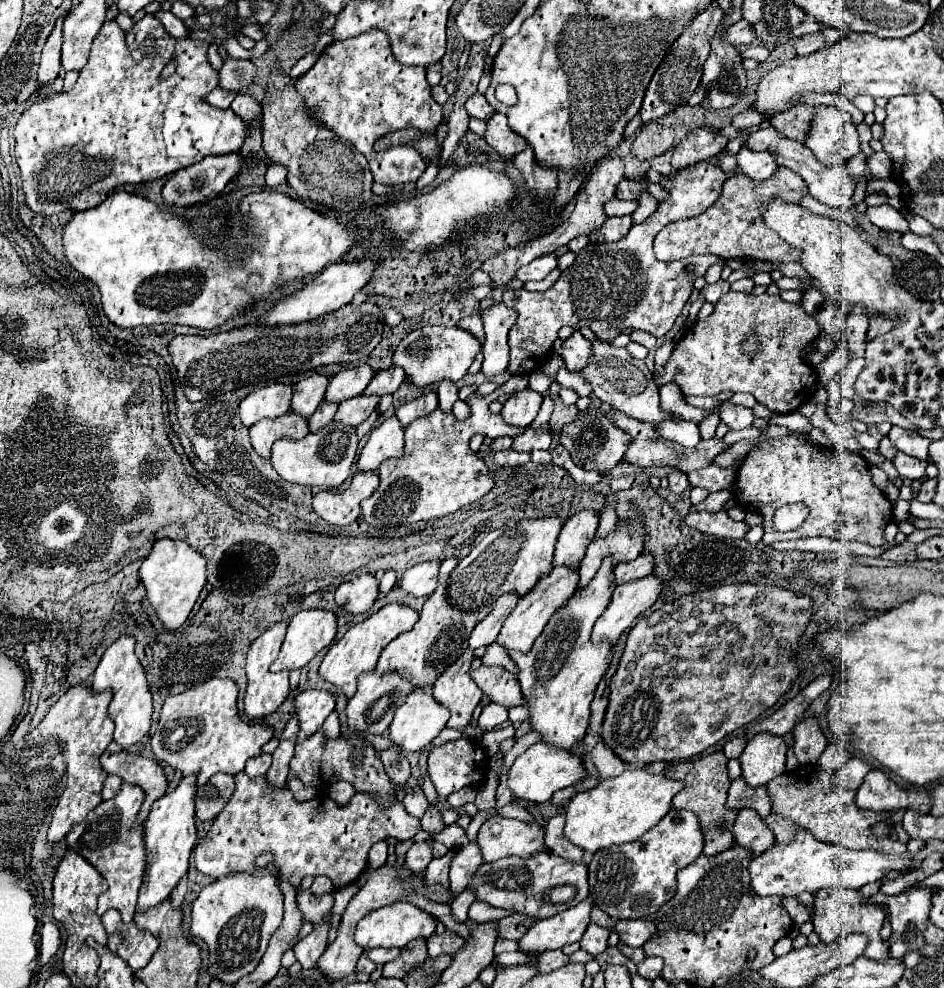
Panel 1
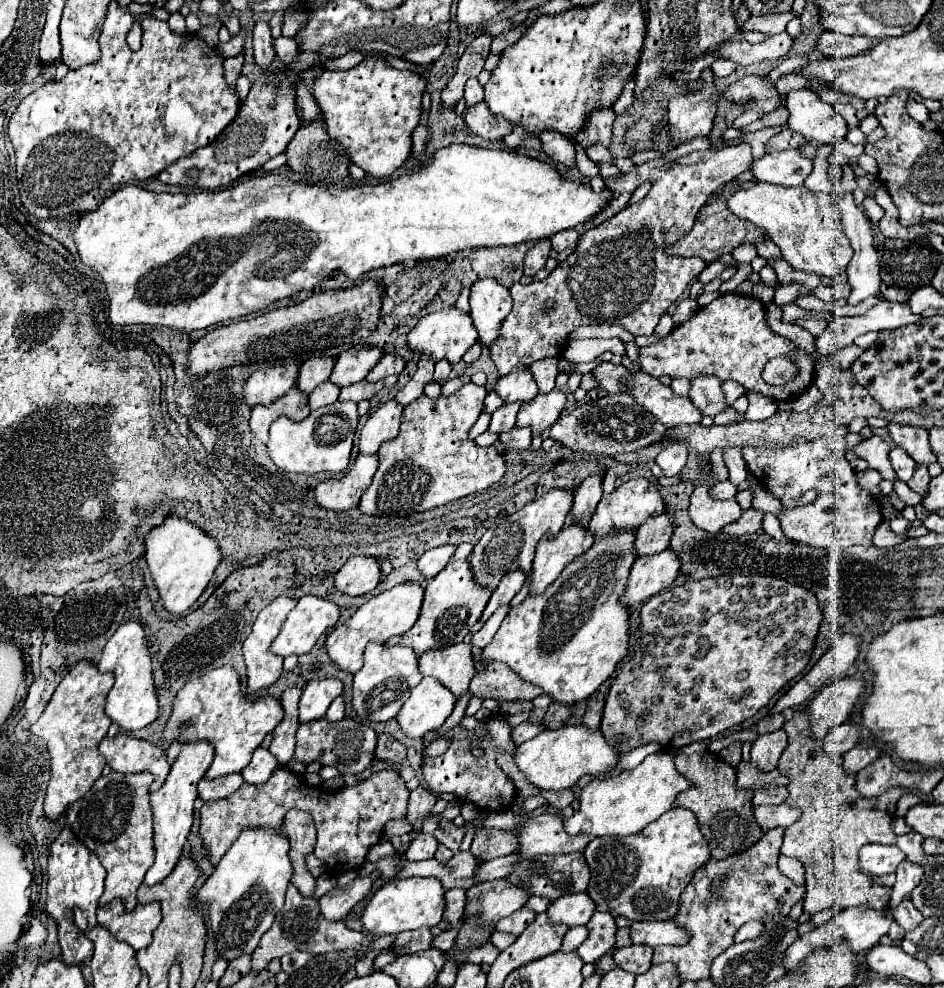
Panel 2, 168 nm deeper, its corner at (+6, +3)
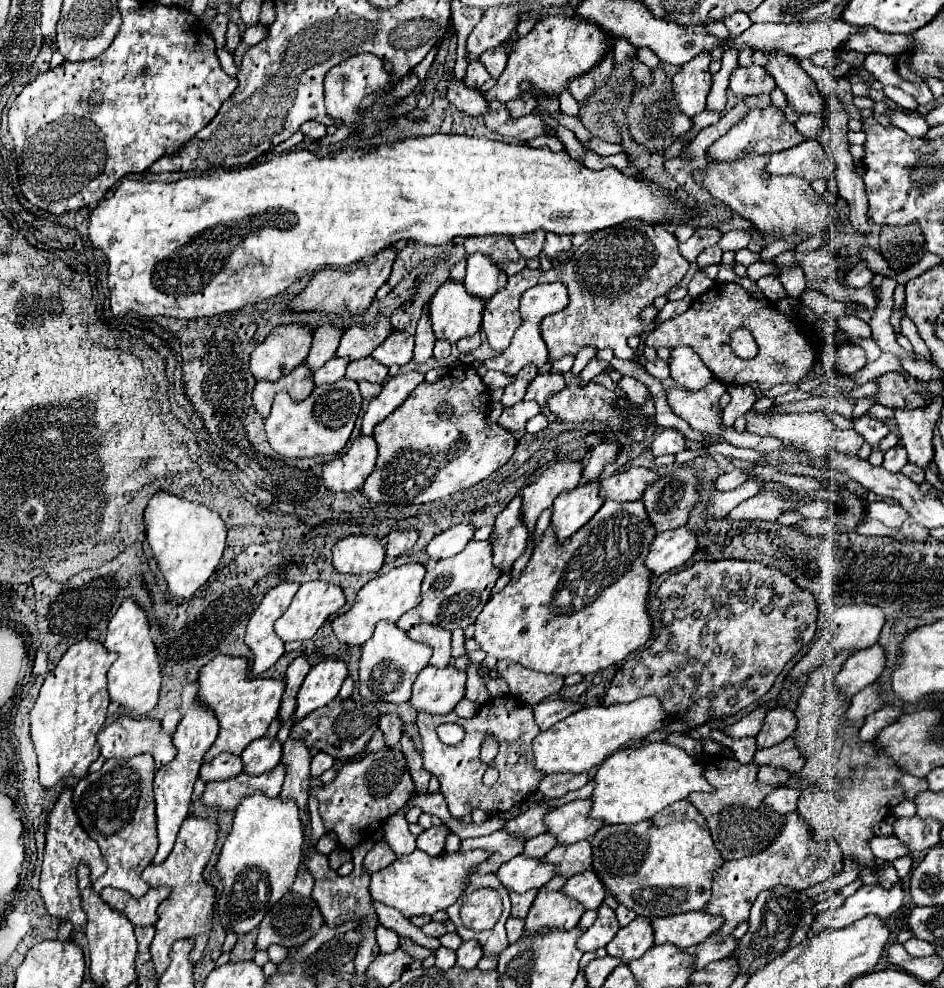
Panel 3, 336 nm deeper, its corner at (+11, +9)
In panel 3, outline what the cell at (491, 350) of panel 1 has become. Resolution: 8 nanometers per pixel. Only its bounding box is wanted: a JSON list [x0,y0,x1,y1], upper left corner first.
[464,252,506,300]

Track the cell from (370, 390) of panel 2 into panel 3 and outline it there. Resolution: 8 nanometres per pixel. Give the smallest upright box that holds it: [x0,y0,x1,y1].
[346,356,388,382]

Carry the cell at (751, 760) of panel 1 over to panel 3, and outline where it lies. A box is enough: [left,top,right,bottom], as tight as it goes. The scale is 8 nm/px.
[756,706,798,748]

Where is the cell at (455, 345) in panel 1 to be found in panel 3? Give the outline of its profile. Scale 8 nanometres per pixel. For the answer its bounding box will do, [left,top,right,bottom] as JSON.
[430,278,484,344]

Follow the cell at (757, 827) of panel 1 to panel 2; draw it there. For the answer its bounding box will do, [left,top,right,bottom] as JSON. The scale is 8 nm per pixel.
[753,804,799,830]

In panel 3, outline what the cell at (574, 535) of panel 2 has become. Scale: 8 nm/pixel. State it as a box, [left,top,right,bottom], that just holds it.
[552,480,604,542]

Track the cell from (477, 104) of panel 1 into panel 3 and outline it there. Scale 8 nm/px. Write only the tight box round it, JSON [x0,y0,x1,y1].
[464,60,490,88]

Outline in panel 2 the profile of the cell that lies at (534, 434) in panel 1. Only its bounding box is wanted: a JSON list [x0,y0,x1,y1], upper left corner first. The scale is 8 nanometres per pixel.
[517,390,565,436]

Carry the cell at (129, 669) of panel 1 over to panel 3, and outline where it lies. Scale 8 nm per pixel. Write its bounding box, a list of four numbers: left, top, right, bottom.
[104,598,160,714]

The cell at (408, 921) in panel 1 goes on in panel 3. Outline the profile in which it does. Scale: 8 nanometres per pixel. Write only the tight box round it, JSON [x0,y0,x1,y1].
[370,848,490,918]

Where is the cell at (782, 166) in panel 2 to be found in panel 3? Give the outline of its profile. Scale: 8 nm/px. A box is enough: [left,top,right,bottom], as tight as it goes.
[766,140,836,182]

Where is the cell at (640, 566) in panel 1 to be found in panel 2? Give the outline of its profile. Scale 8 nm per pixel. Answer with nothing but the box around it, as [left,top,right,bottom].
[635,512,671,558]

